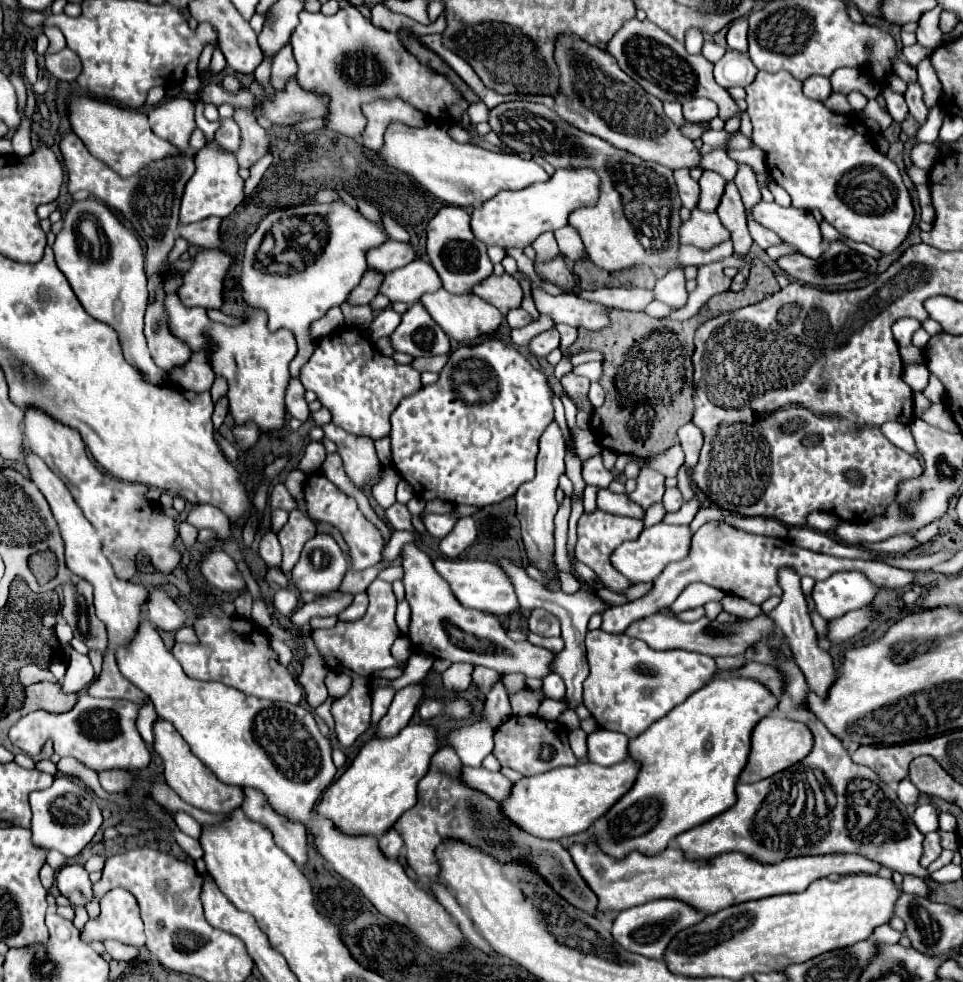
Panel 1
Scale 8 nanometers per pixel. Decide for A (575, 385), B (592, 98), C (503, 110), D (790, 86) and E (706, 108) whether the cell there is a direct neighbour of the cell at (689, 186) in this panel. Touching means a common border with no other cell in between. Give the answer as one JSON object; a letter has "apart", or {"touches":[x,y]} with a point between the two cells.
{"A":"apart","B":{"touches":[682,167]},"C":{"touches":[676,188]},"D":"apart","E":"apart"}

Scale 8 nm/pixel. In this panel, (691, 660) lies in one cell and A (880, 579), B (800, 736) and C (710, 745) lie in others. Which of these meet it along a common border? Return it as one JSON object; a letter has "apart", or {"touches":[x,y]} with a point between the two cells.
{"A":{"touches":[610,632]},"B":"apart","C":{"touches":[670,710]}}

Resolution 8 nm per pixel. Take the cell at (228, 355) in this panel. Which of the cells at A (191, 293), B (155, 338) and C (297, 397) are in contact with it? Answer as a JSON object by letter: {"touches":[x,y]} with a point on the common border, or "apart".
{"A":{"touches":[189,307]},"B":{"touches":[170,330]},"C":{"touches":[284,394]}}

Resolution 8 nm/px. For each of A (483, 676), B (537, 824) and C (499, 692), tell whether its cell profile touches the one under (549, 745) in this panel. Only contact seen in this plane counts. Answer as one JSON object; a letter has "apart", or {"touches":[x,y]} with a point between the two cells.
{"A":"apart","B":{"touches":[549,770]},"C":{"touches":[504,722]}}

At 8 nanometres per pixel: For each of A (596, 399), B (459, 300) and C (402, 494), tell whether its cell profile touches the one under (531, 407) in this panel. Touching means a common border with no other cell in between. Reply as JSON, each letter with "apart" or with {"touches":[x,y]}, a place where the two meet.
{"A":"apart","B":{"touches":[475,340]},"C":{"touches":[410,485]}}

